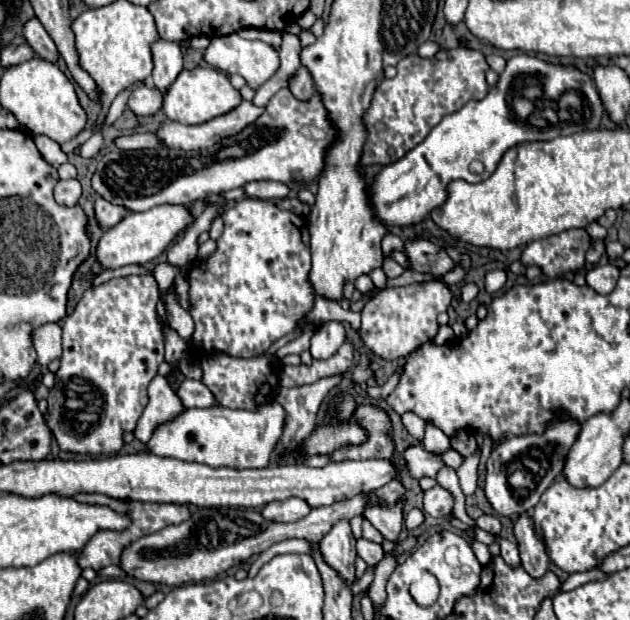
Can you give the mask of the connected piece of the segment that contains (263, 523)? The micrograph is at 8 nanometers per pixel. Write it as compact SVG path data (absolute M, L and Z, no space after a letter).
M358 494L350 500L342 500L332 506L314 508L306 518L298 522L272 522L266 520L260 512L242 510L242 508L198 508L192 516L174 526L166 526L154 534L142 536L130 546L126 546L120 554L120 568L144 582L166 584L166 586L182 586L196 584L204 580L212 580L228 568L246 562L254 554L264 552L276 542L286 538L304 538L308 542L320 542L322 536L336 524L338 520L350 520L354 516L362 516L366 508L378 506L380 498L376 494Z

